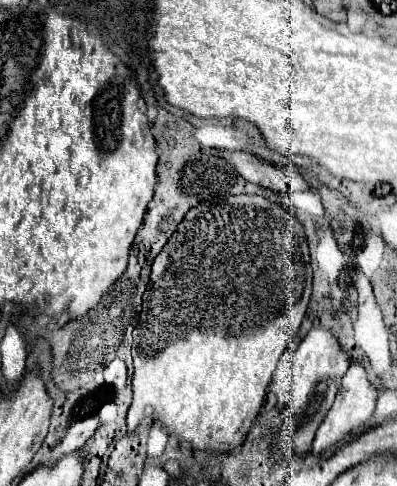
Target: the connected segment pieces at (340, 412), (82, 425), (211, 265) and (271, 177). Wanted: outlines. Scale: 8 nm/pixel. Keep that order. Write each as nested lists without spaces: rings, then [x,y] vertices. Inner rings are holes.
[[[352,364],[346,372],[346,376],[342,378],[342,384],[338,388],[338,394],[336,394],[336,400],[330,408],[330,412],[324,416],[318,432],[316,432],[316,438],[314,438],[314,444],[312,444],[312,454],[318,456],[318,454],[324,454],[326,448],[332,448],[332,446],[338,446],[338,444],[344,444],[352,434],[356,432],[362,432],[366,422],[370,420],[372,412],[374,412],[374,406],[376,406],[376,388],[370,386],[370,382],[366,380],[366,372],[360,364]]]
[[[90,416],[90,418],[84,418],[84,420],[72,422],[72,426],[68,428],[66,436],[62,438],[62,442],[52,450],[52,456],[50,456],[50,460],[48,460],[46,464],[50,466],[50,464],[54,464],[60,456],[80,450],[80,448],[86,444],[86,440],[92,438],[94,432],[96,432],[100,426],[102,426],[102,420],[100,420],[98,416]]]
[[[238,194],[192,208],[152,264],[140,322],[134,328],[134,402],[128,410],[128,432],[160,422],[180,448],[230,454],[242,444],[262,408],[272,374],[300,330],[310,292],[312,268],[304,228],[284,206],[262,196]]]
[[[220,150],[218,152],[220,158],[224,158],[228,164],[232,164],[232,168],[246,178],[252,184],[270,188],[274,192],[290,192],[290,190],[308,190],[306,180],[302,178],[302,174],[298,172],[298,168],[294,164],[286,166],[274,166],[268,164],[260,158],[256,158],[250,152],[230,152],[230,150]]]

